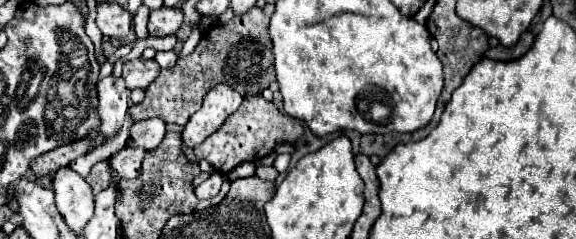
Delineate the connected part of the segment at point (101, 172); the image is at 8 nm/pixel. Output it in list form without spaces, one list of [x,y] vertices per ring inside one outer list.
[[[101,161],[101,163],[95,163],[91,167],[91,173],[89,177],[85,177],[85,181],[91,185],[93,193],[99,193],[107,187],[107,183],[111,183],[111,167],[109,167],[109,161]]]

